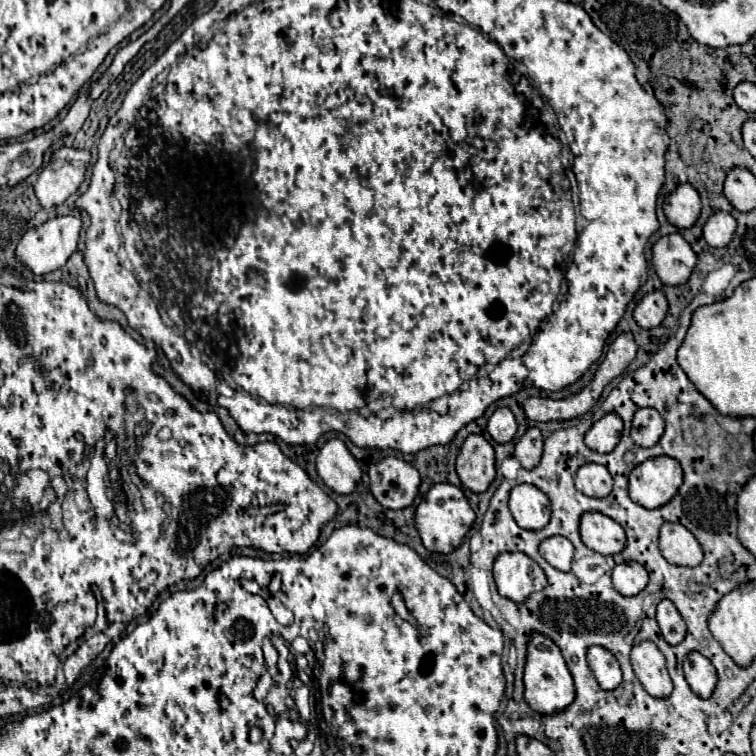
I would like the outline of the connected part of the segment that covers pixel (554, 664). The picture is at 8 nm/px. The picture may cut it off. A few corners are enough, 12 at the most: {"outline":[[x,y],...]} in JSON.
{"outline":[[532,633],[524,699],[538,713],[568,707],[574,681],[558,645]]}

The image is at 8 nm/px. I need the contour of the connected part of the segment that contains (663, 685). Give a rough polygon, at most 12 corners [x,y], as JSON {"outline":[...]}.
{"outline":[[640,641],[630,661],[654,697],[672,693],[666,661],[652,641]]}

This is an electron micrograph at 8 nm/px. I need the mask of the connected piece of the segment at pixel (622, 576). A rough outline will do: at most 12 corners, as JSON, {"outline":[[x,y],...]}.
{"outline":[[636,561],[612,571],[618,593],[630,597],[646,587],[648,571]]}

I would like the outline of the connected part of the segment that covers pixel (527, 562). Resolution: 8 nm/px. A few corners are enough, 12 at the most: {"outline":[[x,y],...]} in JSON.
{"outline":[[500,553],[494,581],[520,603],[546,575],[524,553]]}

